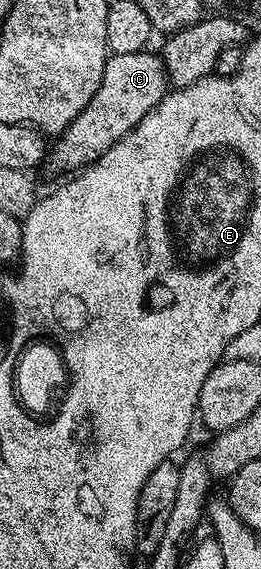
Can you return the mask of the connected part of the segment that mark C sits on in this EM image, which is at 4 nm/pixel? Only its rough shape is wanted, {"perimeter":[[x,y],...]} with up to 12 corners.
{"perimeter":[[111,53],[91,102],[54,138],[71,175],[129,135],[169,91],[162,56]]}

